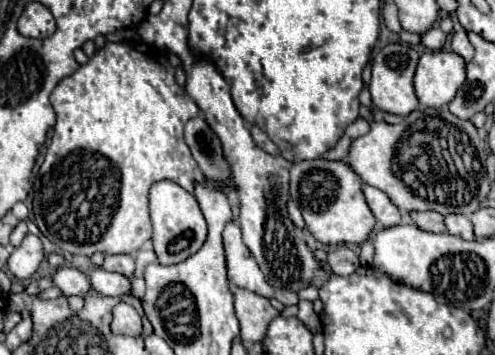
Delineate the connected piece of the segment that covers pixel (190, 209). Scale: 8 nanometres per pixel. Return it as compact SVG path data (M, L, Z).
M169 179L157 181L149 191L149 207L153 221L153 245L159 263L163 265L181 263L201 249L201 245L207 239L207 223L193 193L185 191L181 185Z

